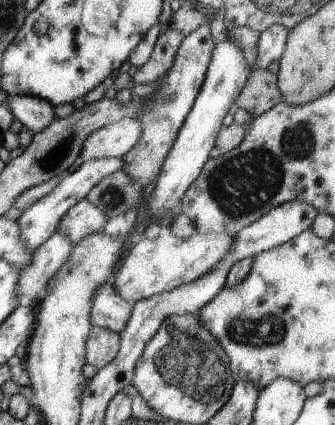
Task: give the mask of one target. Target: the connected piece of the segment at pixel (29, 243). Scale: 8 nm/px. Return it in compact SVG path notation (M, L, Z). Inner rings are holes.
M110 157L107 159L92 159L84 161L78 170L66 173L63 179L58 183L58 186L48 193L46 196L39 198L31 207L22 211L22 214L17 219L20 227L21 237L26 245L26 248L35 251L40 245L44 244L57 232L58 225L64 218L72 206L76 205L82 199L88 197L87 192L99 183L104 177L107 177L113 172L120 171L123 167L122 159Z

